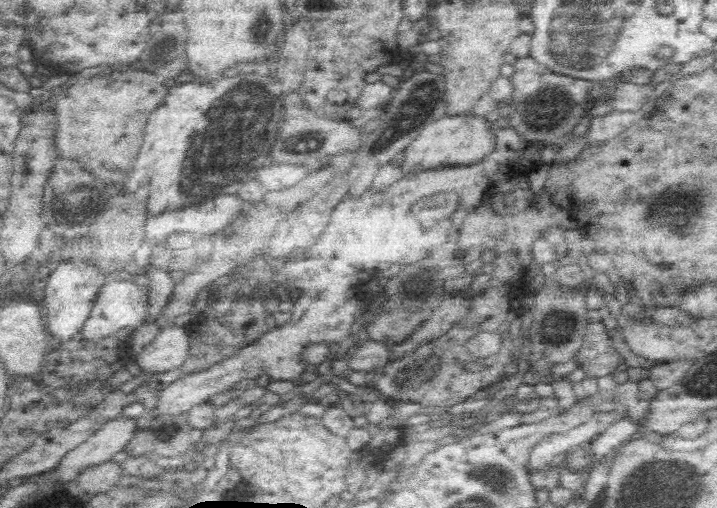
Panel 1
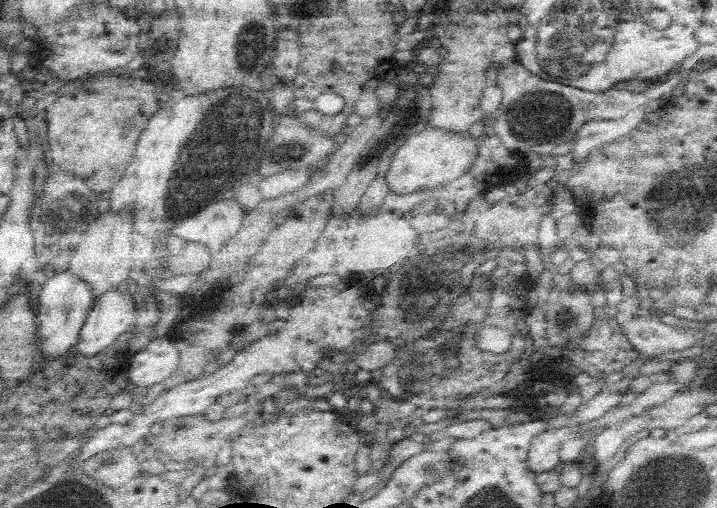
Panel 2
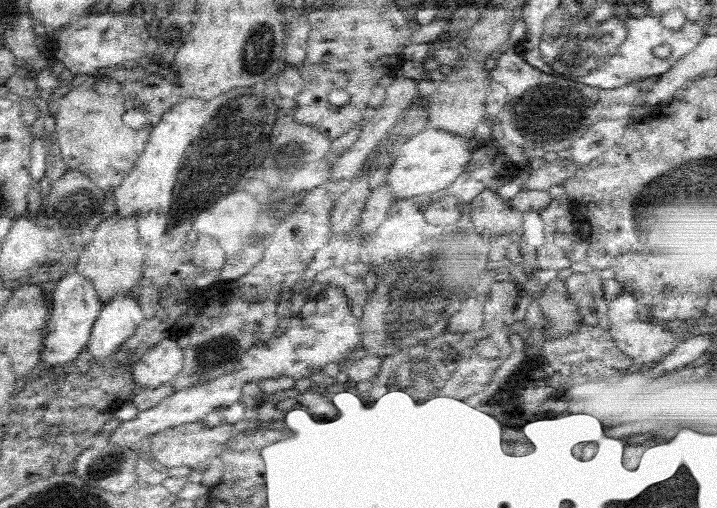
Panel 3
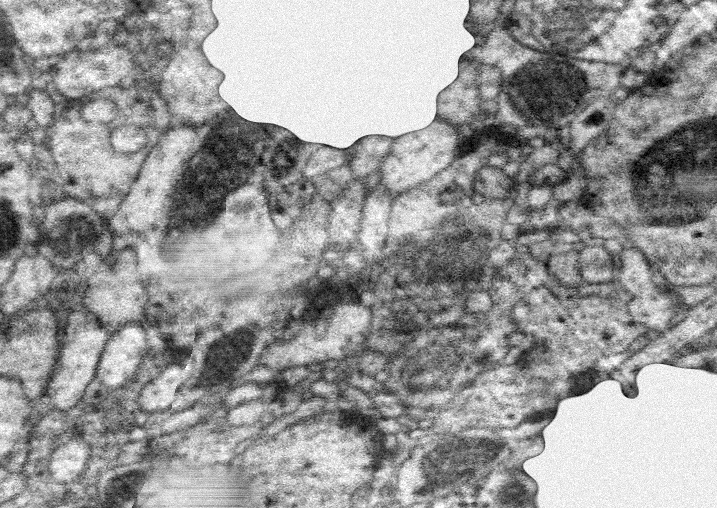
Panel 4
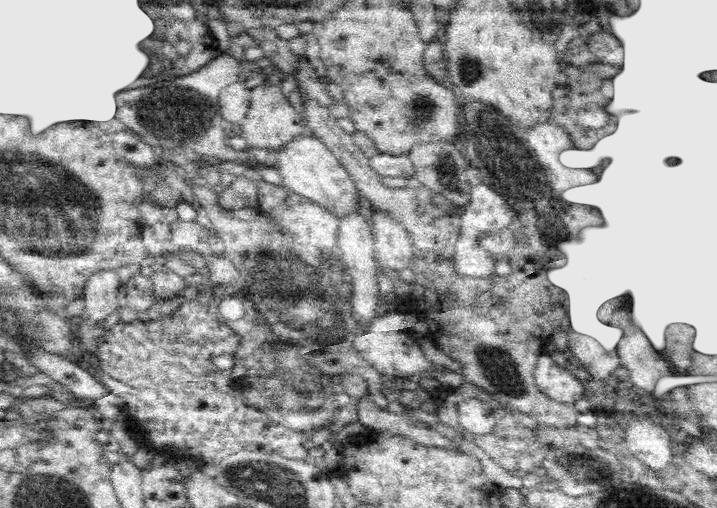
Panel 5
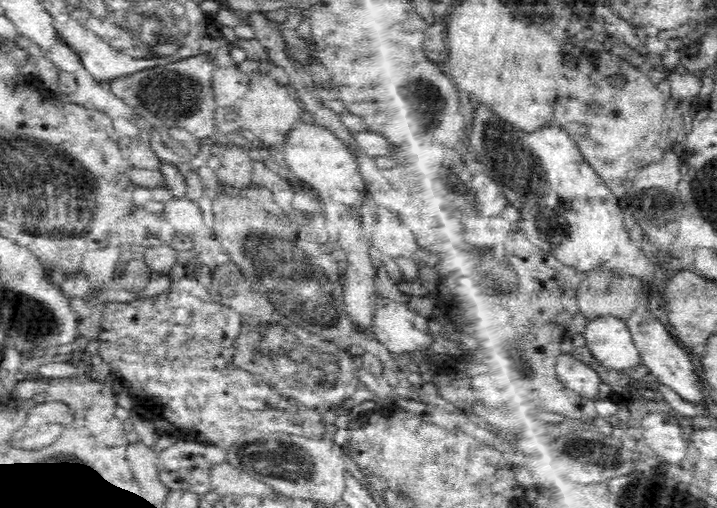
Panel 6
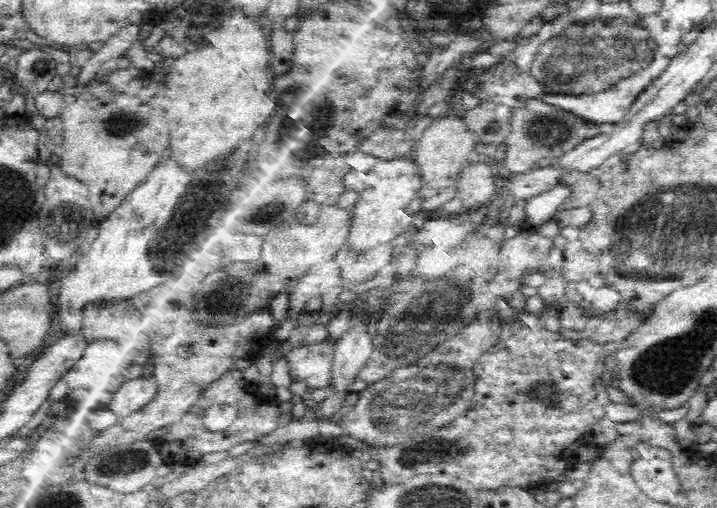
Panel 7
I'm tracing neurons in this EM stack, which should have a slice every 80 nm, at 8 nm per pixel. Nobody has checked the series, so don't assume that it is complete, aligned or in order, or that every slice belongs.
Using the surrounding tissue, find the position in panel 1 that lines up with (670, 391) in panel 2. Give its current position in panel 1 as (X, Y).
(662, 397)

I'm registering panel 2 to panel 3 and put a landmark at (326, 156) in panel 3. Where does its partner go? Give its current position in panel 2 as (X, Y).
(318, 162)

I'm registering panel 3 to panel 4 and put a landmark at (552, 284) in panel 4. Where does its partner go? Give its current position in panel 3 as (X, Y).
(542, 309)

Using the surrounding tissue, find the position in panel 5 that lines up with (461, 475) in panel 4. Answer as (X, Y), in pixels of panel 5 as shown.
(269, 497)

